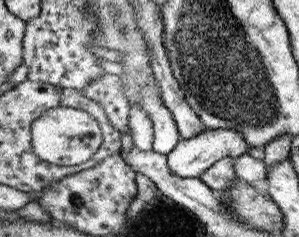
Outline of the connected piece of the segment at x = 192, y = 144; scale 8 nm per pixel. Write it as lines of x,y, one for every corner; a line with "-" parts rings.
206,129
191,139
179,139
175,148
166,156
169,173
181,178
199,178
199,175
213,165
214,161
225,157
239,157
247,154
250,147
245,145
241,133
225,129

